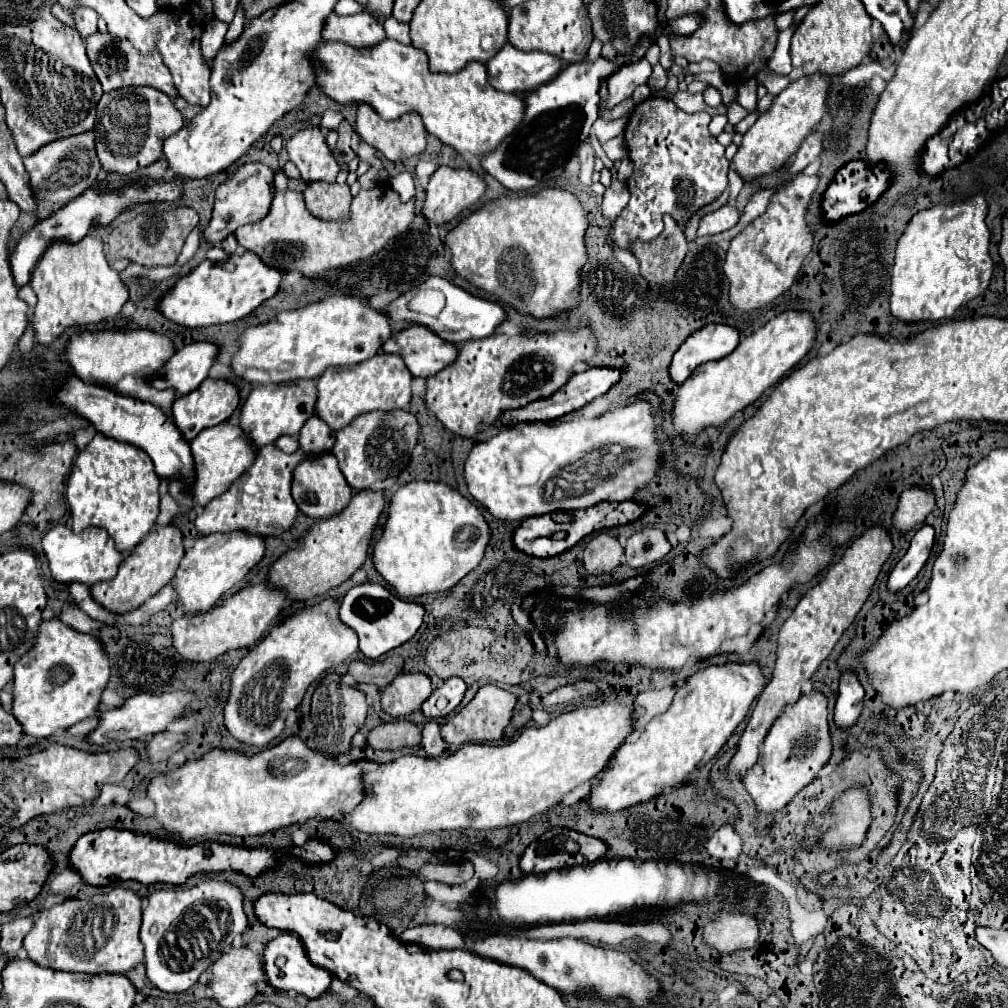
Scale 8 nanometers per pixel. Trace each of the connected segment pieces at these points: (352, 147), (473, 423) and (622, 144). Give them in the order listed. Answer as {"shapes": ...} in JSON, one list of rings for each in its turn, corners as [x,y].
{"shapes":[[[[345,120],[341,122],[337,134],[339,134],[339,140],[337,140],[337,146],[335,146],[335,150],[333,150],[333,156],[335,156],[337,164],[343,166],[343,164],[349,164],[353,158],[357,158],[359,136],[357,136],[357,132],[353,130],[353,126],[351,126],[349,122],[345,122]]],[[[589,328],[577,330],[577,332],[555,332],[555,334],[537,334],[537,336],[505,336],[505,334],[493,334],[481,340],[469,340],[463,342],[457,350],[457,358],[453,364],[437,372],[435,376],[427,378],[427,390],[425,390],[425,404],[427,408],[437,416],[437,420],[445,426],[445,430],[471,438],[477,432],[481,432],[487,426],[493,426],[497,422],[497,416],[503,410],[509,408],[523,408],[531,400],[547,398],[553,392],[557,392],[565,380],[571,378],[569,370],[577,362],[585,362],[595,354],[595,336]]],[[[624,136],[615,137],[602,145],[608,158],[615,162],[621,161],[628,156],[628,150]]]]}

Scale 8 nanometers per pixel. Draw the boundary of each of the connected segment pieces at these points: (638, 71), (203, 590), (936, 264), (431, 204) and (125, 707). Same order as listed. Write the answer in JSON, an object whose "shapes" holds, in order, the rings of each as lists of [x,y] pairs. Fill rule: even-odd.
{"shapes":[[[[645,58],[639,60],[639,64],[627,64],[627,68],[621,68],[619,72],[615,72],[615,76],[607,80],[609,96],[607,100],[601,100],[601,106],[607,110],[615,108],[619,102],[627,100],[639,84],[647,84],[649,76],[651,64]]],[[[227,532],[227,534],[211,534],[195,540],[197,544],[185,552],[181,566],[173,578],[177,600],[185,608],[185,612],[207,612],[215,606],[215,602],[239,584],[247,572],[259,564],[265,554],[265,540],[255,534],[245,532]]],[[[975,196],[971,200],[955,202],[951,206],[939,204],[929,210],[921,210],[911,218],[903,236],[897,242],[895,266],[891,272],[889,308],[897,320],[921,322],[951,318],[959,306],[985,292],[993,270],[993,260],[989,256],[989,228],[985,224],[985,216],[987,216],[985,198]]],[[[439,166],[431,176],[421,214],[425,224],[447,224],[463,210],[471,208],[485,192],[483,178],[473,170],[453,170]]],[[[169,692],[169,694],[137,694],[127,698],[119,708],[107,710],[99,714],[97,728],[87,734],[89,744],[107,746],[115,740],[149,740],[155,732],[163,732],[173,720],[177,720],[183,714],[183,708],[195,700],[195,694],[191,692]]]]}

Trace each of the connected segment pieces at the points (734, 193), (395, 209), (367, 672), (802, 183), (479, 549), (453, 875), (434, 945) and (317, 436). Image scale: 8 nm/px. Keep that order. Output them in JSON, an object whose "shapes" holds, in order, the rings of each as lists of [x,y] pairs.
{"shapes":[[[[731,168],[729,170],[728,173],[728,180],[729,180],[729,190],[730,190],[730,199],[735,199],[737,198],[739,192],[741,191],[741,188],[744,185],[743,180],[741,180],[741,177],[739,176],[739,174],[737,174],[737,172],[735,172],[735,170],[733,170],[733,168]]],[[[387,184],[371,190],[359,190],[359,194],[351,200],[351,210],[345,220],[317,218],[305,208],[303,194],[285,190],[277,192],[269,214],[263,220],[237,228],[235,238],[245,250],[261,256],[265,264],[283,272],[301,270],[305,276],[311,276],[377,254],[393,236],[405,232],[413,218],[415,200],[401,202],[399,194]]],[[[397,654],[385,658],[383,662],[375,662],[375,664],[365,664],[359,660],[349,664],[349,674],[357,682],[375,684],[379,688],[385,688],[387,684],[391,684],[391,680],[401,672],[403,672],[403,658]]],[[[795,176],[791,182],[779,186],[771,196],[765,214],[749,222],[733,240],[723,264],[729,280],[729,302],[741,310],[751,312],[767,306],[771,300],[785,294],[797,278],[803,258],[811,252],[813,234],[805,222],[805,210],[811,194],[817,188],[817,176]]],[[[409,482],[389,498],[387,520],[373,544],[373,566],[401,598],[445,592],[479,566],[489,536],[479,508],[457,490],[439,482]]],[[[469,860],[461,864],[441,864],[441,862],[427,862],[421,866],[419,876],[425,880],[435,880],[441,884],[459,886],[473,878],[473,864]]],[[[423,924],[423,926],[405,930],[397,940],[405,944],[419,944],[425,950],[453,950],[453,948],[459,948],[459,944],[463,944],[465,936],[451,926]]],[[[311,416],[299,432],[299,446],[307,456],[327,454],[331,452],[333,444],[335,444],[335,434],[317,416]]]]}

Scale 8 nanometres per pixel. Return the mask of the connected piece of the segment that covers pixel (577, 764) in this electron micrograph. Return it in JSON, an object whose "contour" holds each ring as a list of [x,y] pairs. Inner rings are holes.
{"contour":[[[601,702],[599,706],[583,706],[565,712],[553,718],[547,726],[527,728],[519,740],[511,744],[465,744],[455,754],[441,754],[435,758],[401,756],[395,762],[387,762],[385,768],[371,770],[363,776],[363,784],[367,788],[363,802],[353,810],[353,814],[339,820],[365,834],[397,834],[403,838],[439,830],[487,830],[521,824],[535,814],[547,812],[573,788],[605,770],[609,758],[631,732],[633,712],[623,704]]]}

